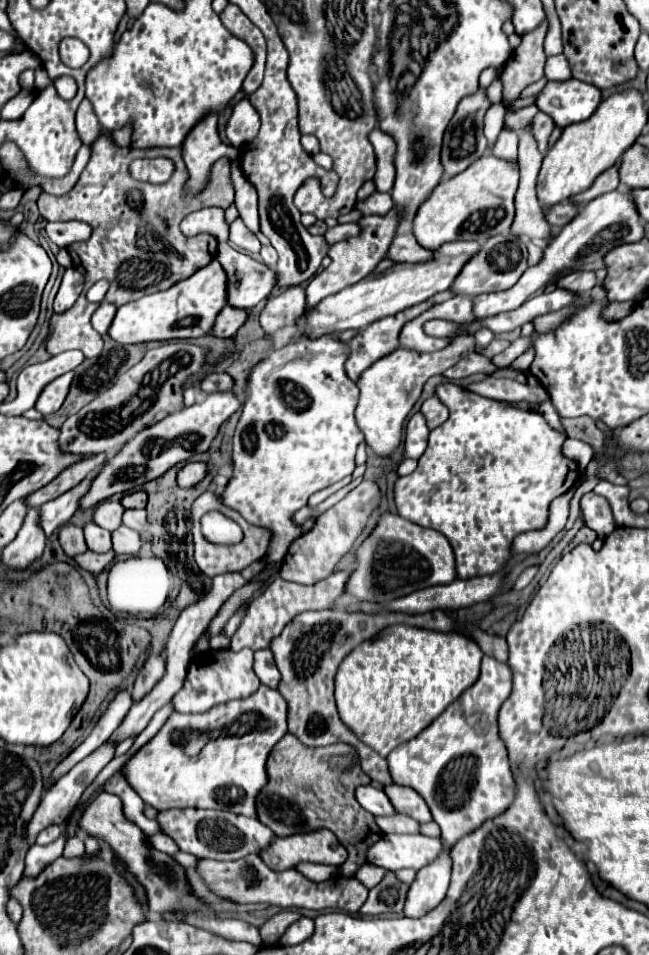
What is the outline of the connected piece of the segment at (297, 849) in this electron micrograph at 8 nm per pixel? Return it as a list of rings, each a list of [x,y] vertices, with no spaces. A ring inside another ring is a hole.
[[[326,829],[306,833],[306,835],[290,835],[286,839],[276,837],[268,849],[260,853],[264,863],[274,871],[294,869],[298,863],[322,863],[340,867],[348,853],[338,843],[336,835]]]

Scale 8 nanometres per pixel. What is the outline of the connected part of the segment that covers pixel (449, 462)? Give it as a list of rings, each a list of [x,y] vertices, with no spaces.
[[[456,383],[438,385],[434,395],[448,407],[450,417],[440,427],[430,431],[428,449],[418,459],[416,471],[396,481],[394,501],[398,515],[422,527],[436,529],[448,537],[456,555],[458,579],[492,575],[510,559],[510,543],[518,533],[546,525],[548,505],[576,485],[580,471],[574,461],[568,461],[560,453],[566,435],[554,431],[540,413],[518,413],[518,409],[502,407],[502,403],[472,393]]]

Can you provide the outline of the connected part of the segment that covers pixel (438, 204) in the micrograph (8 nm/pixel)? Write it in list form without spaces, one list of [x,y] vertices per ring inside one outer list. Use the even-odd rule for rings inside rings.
[[[492,153],[482,155],[466,171],[458,173],[432,191],[432,195],[420,205],[414,217],[414,235],[418,243],[428,249],[438,249],[448,241],[478,241],[484,243],[492,235],[510,231],[514,221],[514,195],[520,183],[518,161],[506,161]],[[486,213],[492,213],[490,217]]]

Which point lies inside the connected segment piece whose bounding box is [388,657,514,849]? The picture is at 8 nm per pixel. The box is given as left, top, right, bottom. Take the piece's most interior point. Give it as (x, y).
(458, 764)

